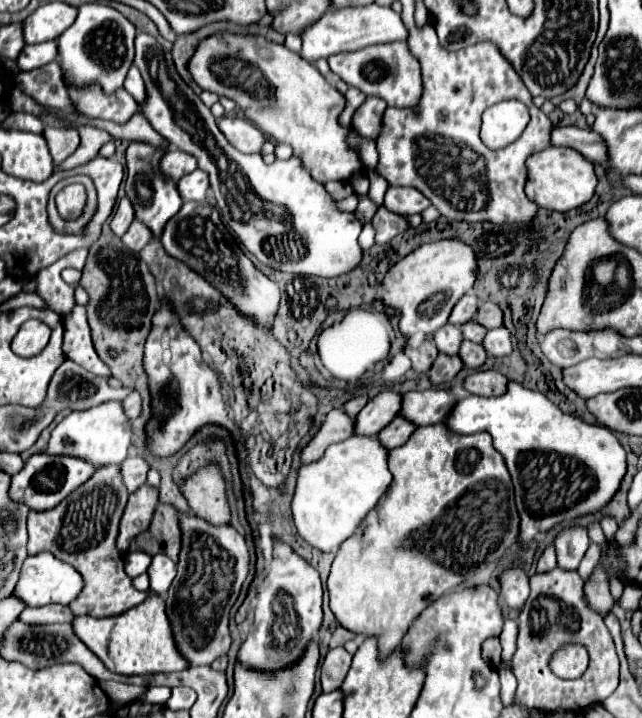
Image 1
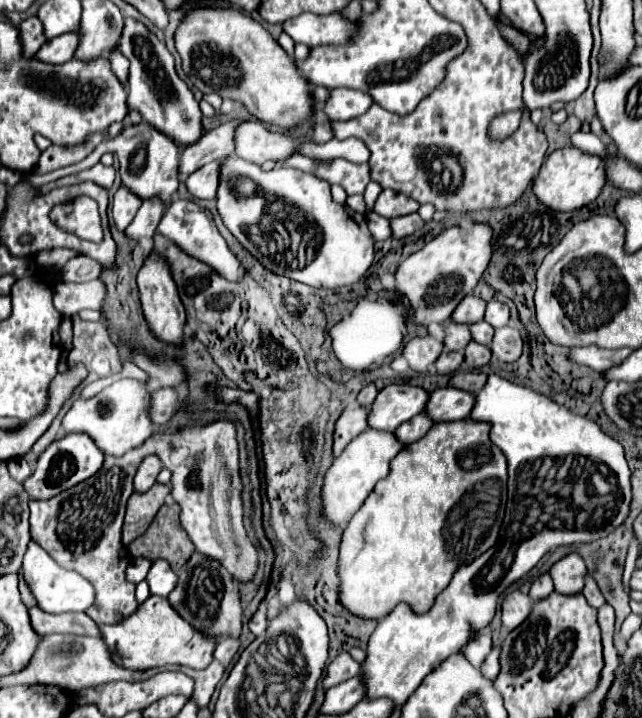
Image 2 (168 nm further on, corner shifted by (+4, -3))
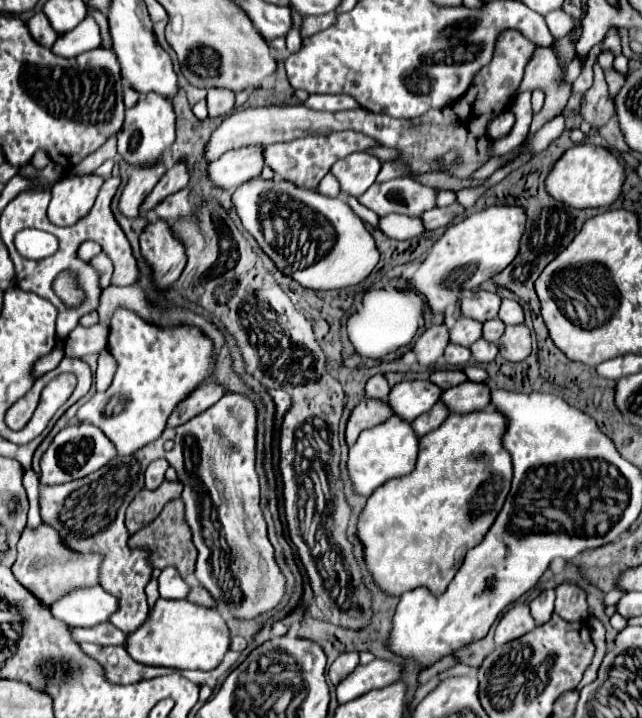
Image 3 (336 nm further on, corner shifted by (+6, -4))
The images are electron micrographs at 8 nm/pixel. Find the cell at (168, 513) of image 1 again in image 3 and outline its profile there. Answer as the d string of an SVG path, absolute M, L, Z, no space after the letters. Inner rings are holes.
M172 500L164 506L164 510L160 512L160 516L150 522L148 526L144 526L140 532L136 532L134 536L130 536L128 546L132 548L144 548L150 552L148 562L152 562L154 568L166 568L166 566L174 566L180 576L188 582L188 584L196 584L194 580L194 562L196 562L196 546L192 544L192 532L190 526L184 520L184 502L182 500Z

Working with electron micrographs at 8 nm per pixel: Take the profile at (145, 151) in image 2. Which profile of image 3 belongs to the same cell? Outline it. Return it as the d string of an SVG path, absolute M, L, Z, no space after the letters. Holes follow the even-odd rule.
M146 94L134 108L126 110L126 122L118 132L118 154L130 166L156 166L158 162L162 162L166 150L174 144L174 138L172 102L158 94Z

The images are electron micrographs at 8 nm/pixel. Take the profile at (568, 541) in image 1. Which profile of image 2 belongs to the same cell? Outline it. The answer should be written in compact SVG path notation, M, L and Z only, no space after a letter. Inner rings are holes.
M570 553L560 559L550 575L554 579L554 587L562 595L578 595L586 585L586 565L578 553Z

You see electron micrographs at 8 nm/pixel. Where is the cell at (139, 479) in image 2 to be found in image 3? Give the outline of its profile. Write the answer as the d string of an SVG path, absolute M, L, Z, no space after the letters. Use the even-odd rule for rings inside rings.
M154 460L154 462L148 464L148 468L146 468L146 488L148 490L158 488L162 484L166 468L168 468L166 460Z

